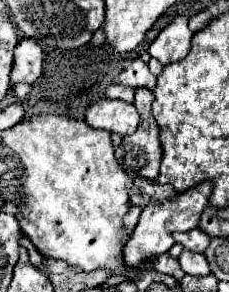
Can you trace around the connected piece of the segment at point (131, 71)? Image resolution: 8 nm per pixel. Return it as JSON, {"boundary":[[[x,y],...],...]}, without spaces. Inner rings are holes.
{"boundary":[[[134,59],[116,79],[114,83],[120,83],[120,85],[128,85],[128,87],[146,87],[146,89],[154,89],[156,87],[156,77],[150,73],[148,65],[142,61],[142,59]]]}

